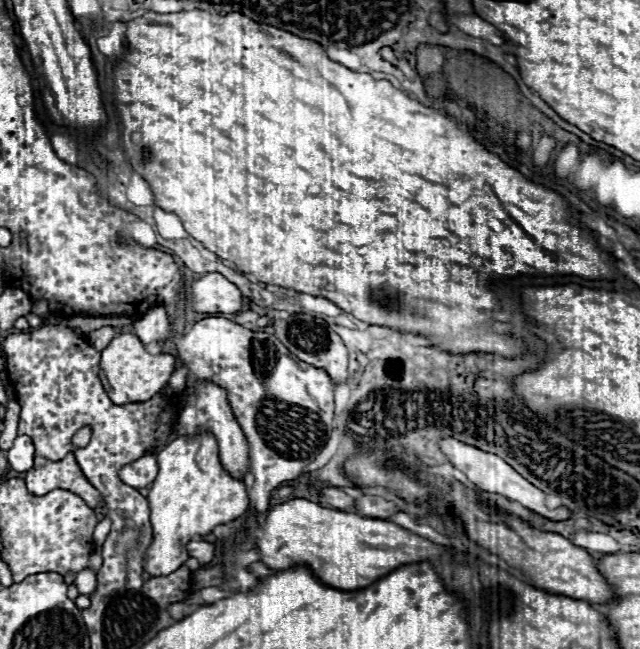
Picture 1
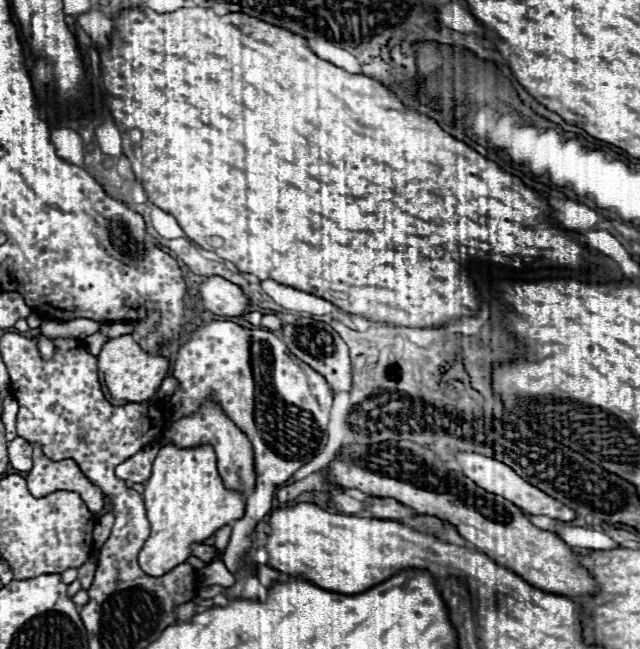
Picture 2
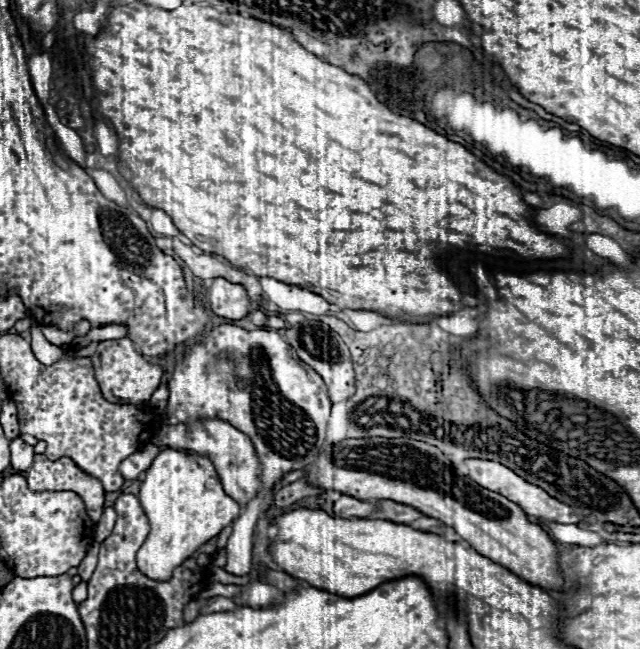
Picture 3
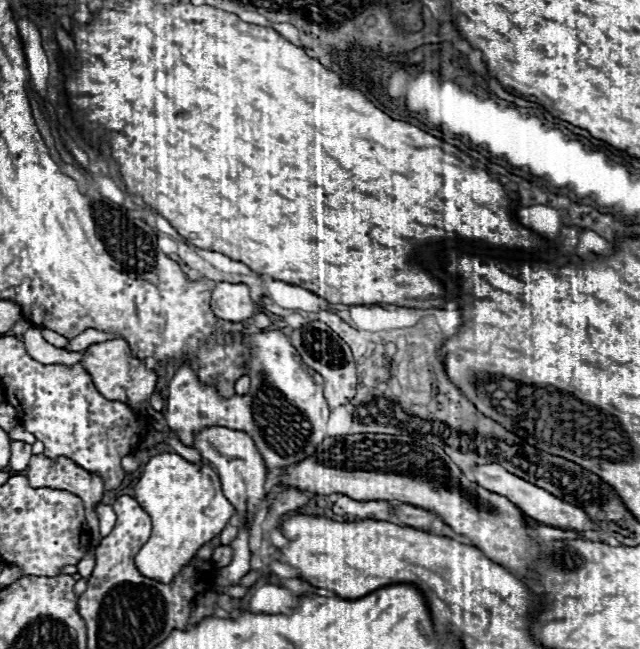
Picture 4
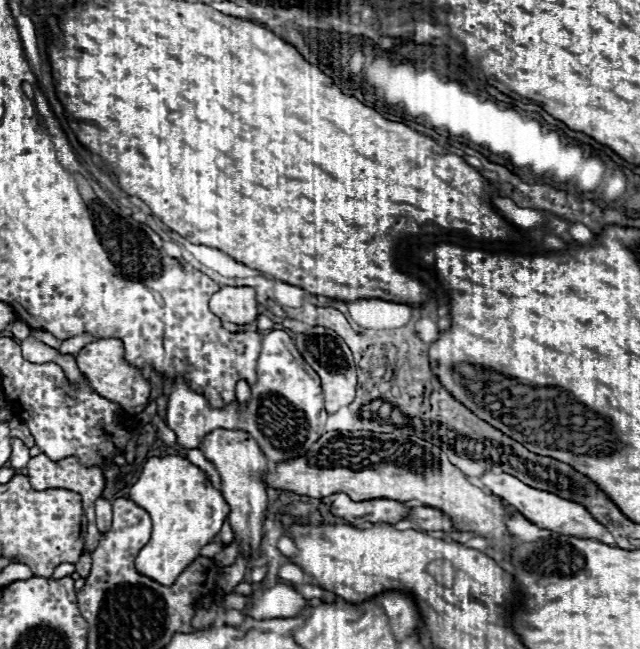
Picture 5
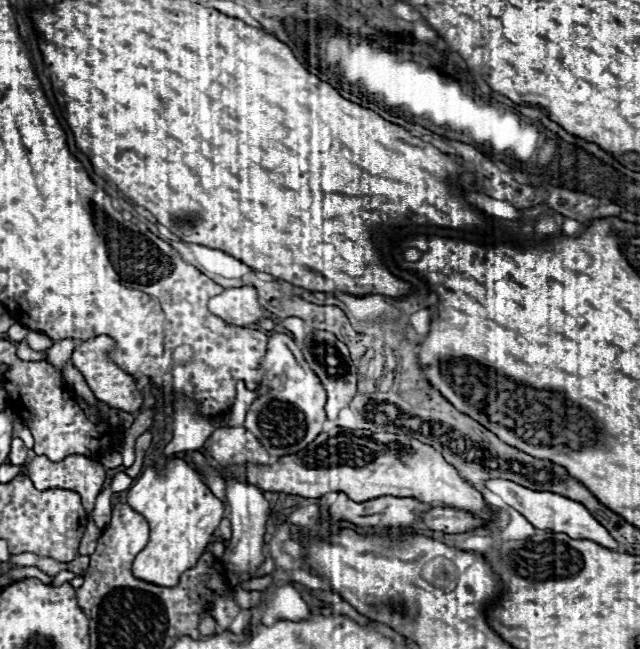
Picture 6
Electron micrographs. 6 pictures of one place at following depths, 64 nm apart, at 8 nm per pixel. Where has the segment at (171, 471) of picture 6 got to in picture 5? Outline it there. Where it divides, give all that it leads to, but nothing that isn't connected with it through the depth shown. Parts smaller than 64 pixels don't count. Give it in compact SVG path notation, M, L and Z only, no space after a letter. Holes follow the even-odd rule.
M154 456L154 458L148 458L142 472L140 472L138 482L130 488L130 500L134 500L140 508L144 508L152 518L152 538L138 552L136 570L142 576L148 576L148 578L156 580L158 584L174 584L176 576L180 576L180 572L188 564L192 564L192 560L196 560L196 556L200 554L200 548L206 546L220 532L224 520L230 514L230 508L228 508L224 496L220 494L218 488L212 486L206 472L200 470L198 466L190 464L182 456L162 456L162 458Z

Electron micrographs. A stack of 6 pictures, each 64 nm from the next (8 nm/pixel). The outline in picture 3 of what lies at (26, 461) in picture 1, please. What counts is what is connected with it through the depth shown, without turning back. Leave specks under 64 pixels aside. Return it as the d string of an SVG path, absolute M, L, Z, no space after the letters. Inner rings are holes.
M14 438L10 442L10 454L12 454L12 466L20 472L28 470L32 466L32 458L34 458L34 448L30 444L26 444L20 438Z

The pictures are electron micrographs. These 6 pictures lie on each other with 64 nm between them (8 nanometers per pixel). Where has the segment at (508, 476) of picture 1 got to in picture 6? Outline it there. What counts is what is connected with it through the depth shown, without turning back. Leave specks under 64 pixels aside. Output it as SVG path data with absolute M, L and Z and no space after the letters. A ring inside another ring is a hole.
M500 478L486 480L486 488L490 488L494 494L498 494L508 506L514 506L538 530L562 532L562 534L568 534L570 538L576 538L576 540L592 540L592 542L598 542L604 548L620 550L618 542L608 534L608 530L602 524L598 524L594 520L594 516L580 502L568 500L568 498L554 494L554 492L536 492L536 490L524 488L516 482L512 482L512 480L500 480Z

